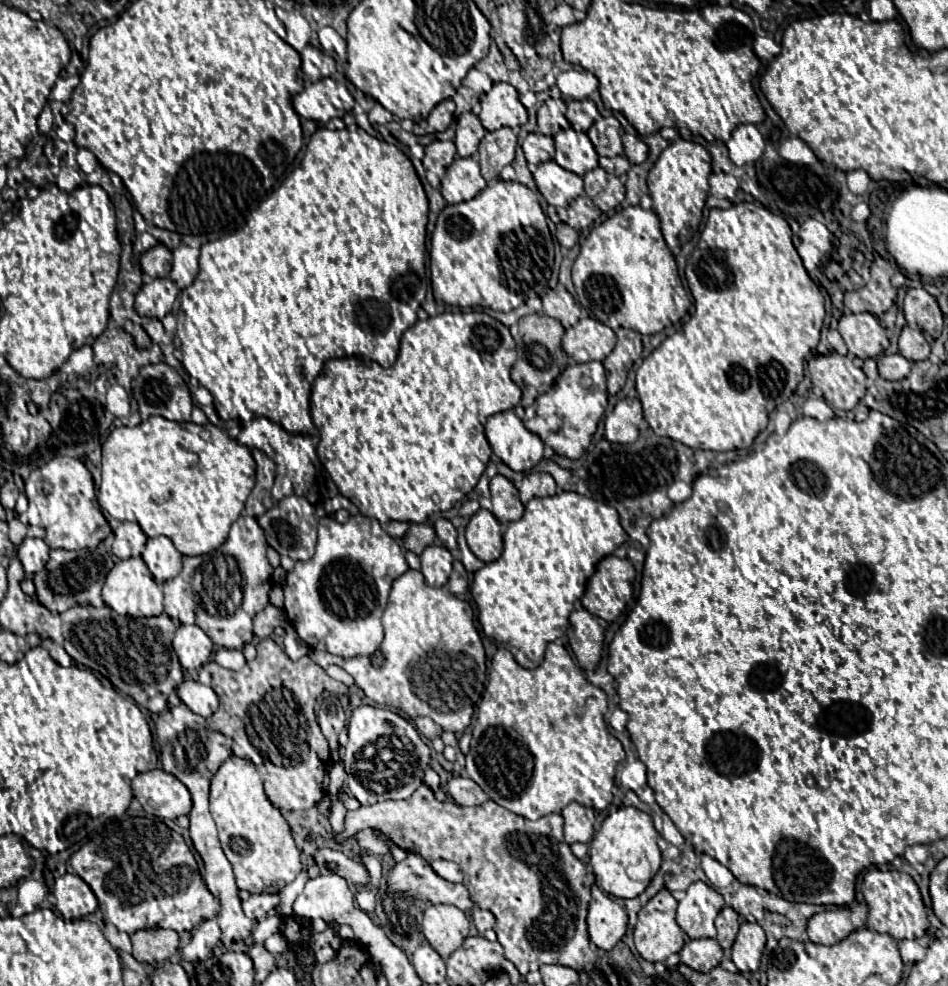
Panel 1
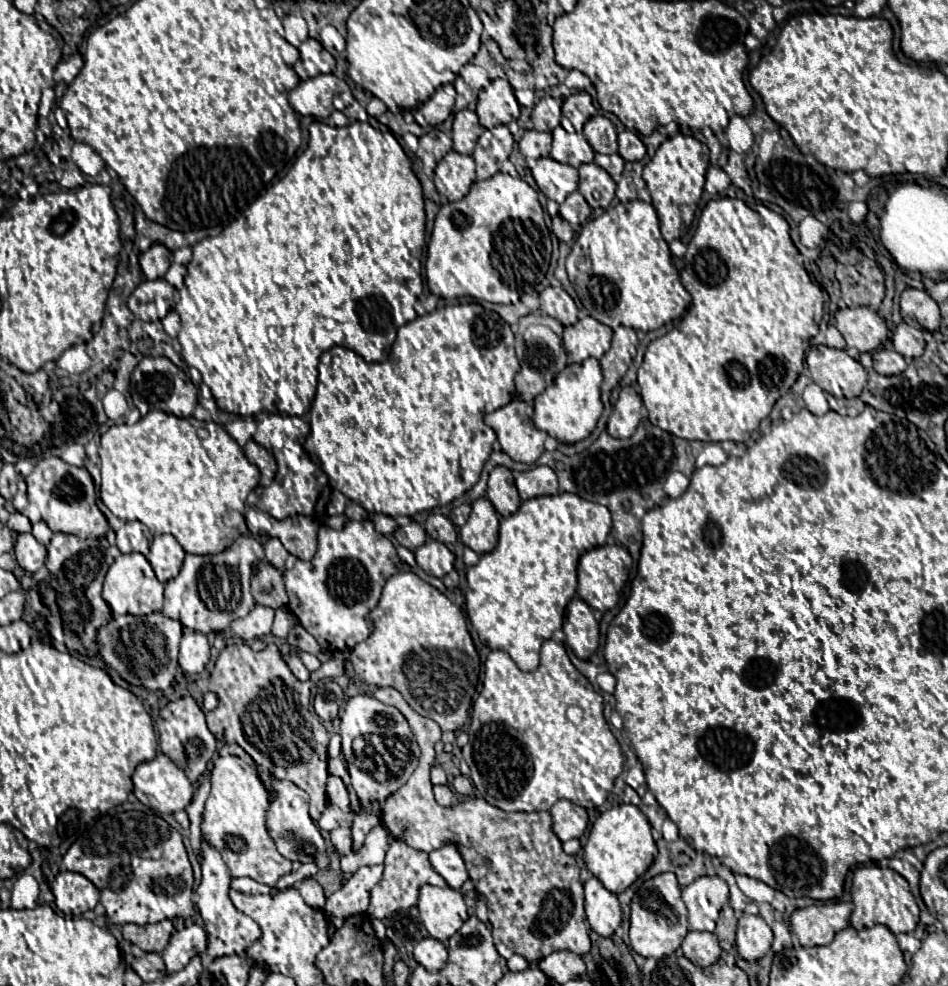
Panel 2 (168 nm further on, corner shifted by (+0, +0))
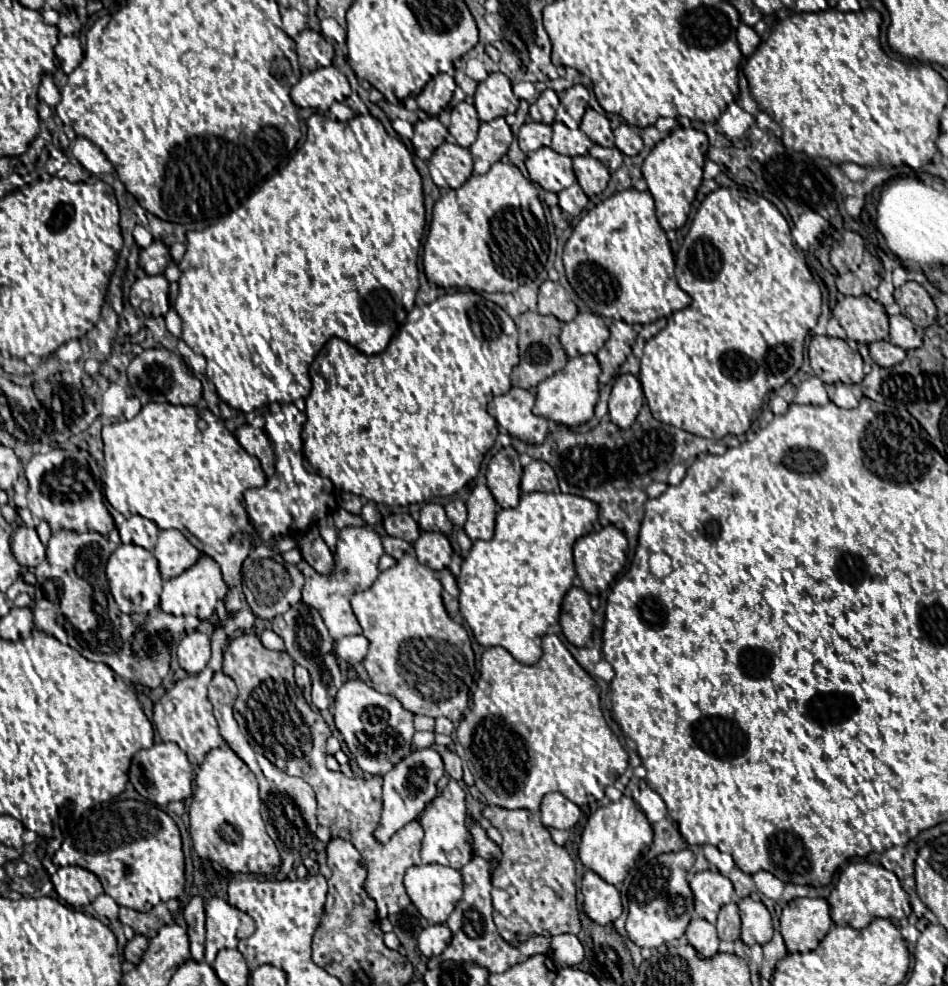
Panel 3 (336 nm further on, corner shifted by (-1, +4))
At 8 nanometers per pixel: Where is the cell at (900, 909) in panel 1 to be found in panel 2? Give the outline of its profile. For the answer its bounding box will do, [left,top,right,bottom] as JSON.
[851,865,919,933]

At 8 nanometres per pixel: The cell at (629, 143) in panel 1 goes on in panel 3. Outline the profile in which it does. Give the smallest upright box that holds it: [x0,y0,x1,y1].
[614,123,644,155]

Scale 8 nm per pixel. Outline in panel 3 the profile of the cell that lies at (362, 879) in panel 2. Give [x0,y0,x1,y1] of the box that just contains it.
[334,679,414,775]

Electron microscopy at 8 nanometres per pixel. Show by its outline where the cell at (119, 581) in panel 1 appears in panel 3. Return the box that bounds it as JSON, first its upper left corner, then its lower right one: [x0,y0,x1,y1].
[106,545,162,615]

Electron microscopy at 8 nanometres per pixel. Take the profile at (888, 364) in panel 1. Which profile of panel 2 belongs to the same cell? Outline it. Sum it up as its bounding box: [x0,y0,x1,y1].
[871,349,907,375]

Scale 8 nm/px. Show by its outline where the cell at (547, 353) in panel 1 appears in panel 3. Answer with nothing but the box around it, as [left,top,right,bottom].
[510,311,568,391]

